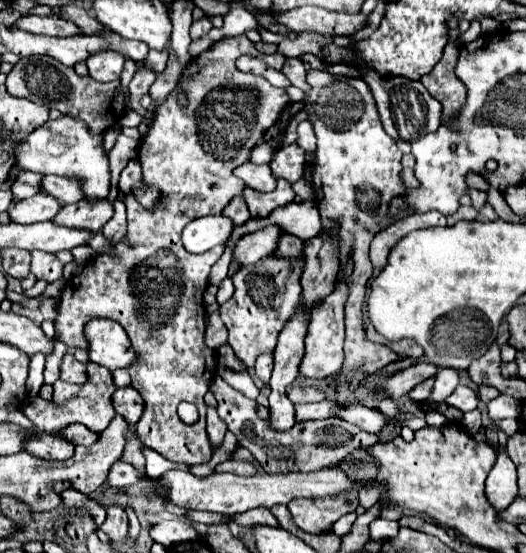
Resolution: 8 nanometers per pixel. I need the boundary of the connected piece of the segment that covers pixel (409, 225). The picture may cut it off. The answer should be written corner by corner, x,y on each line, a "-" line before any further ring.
428,211
422,215
416,213
406,219
400,219
392,227
380,231
380,235
376,235
376,239
372,241
372,247
370,247
370,259
372,259
376,273
380,273
384,269
390,251
402,237
406,237
408,233
412,233
416,229
426,229
426,227
436,227
436,225
446,225
446,217
440,215
438,211

